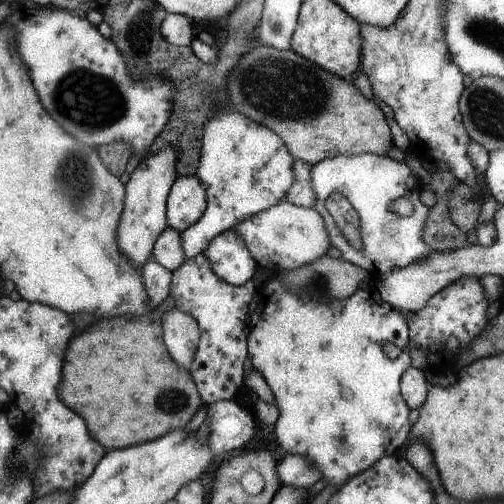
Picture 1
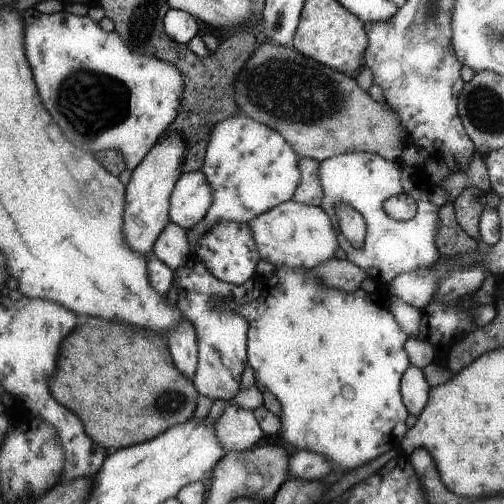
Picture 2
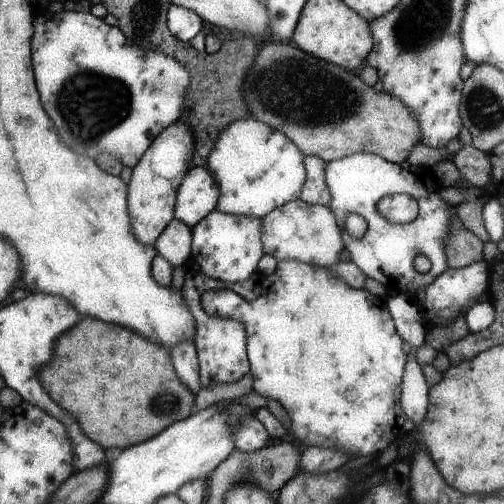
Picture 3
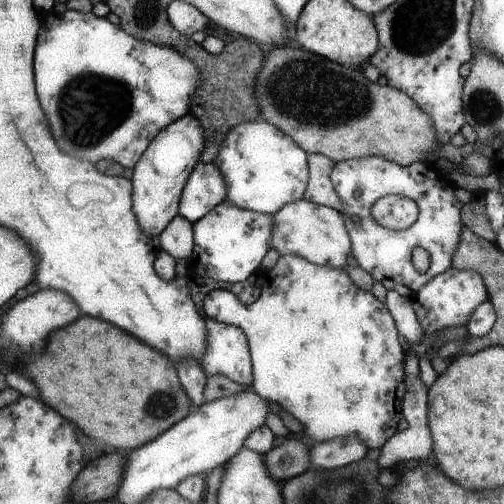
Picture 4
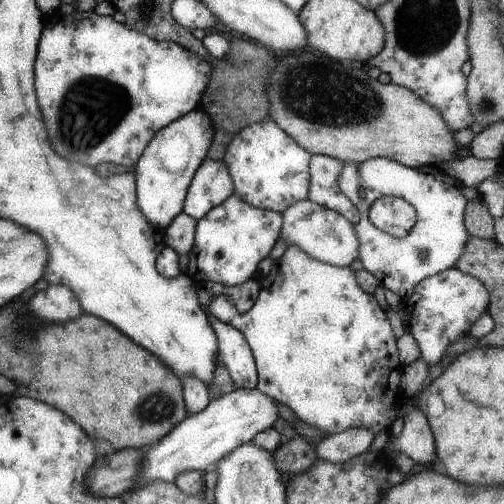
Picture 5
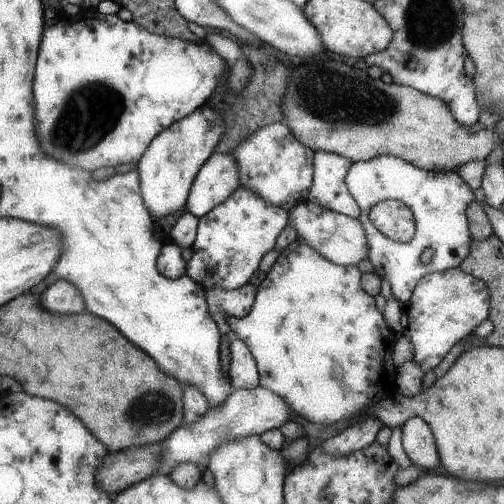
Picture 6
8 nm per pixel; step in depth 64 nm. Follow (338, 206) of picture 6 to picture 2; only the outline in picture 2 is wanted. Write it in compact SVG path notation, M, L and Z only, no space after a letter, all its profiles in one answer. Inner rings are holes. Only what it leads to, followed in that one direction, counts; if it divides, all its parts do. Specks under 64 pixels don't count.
M299 158L299 172L301 172L301 184L295 188L293 202L307 204L307 206L321 206L323 202L323 188L319 184L319 162L313 158Z

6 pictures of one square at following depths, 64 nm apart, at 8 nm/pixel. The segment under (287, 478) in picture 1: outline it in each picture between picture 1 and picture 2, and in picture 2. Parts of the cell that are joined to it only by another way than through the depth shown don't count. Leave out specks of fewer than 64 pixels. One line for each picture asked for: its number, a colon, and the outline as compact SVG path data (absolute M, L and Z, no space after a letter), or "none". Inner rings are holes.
2: M299 450L289 458L289 478L323 480L333 470L333 462L311 450Z

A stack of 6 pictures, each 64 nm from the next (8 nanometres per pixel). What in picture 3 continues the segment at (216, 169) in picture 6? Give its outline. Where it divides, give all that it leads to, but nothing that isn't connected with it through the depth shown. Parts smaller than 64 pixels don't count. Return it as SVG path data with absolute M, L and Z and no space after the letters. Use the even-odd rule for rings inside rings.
M205 166L191 168L177 188L175 220L181 220L193 228L199 220L215 210L217 200L219 186L215 182L215 176Z

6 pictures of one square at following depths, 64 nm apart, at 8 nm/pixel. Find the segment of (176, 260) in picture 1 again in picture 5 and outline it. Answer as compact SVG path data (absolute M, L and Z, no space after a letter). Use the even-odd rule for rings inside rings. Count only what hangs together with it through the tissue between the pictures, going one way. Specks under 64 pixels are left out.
M181 212L159 236L163 238L167 248L173 248L173 252L177 252L177 256L189 254L195 244L195 224L197 224L195 218Z

